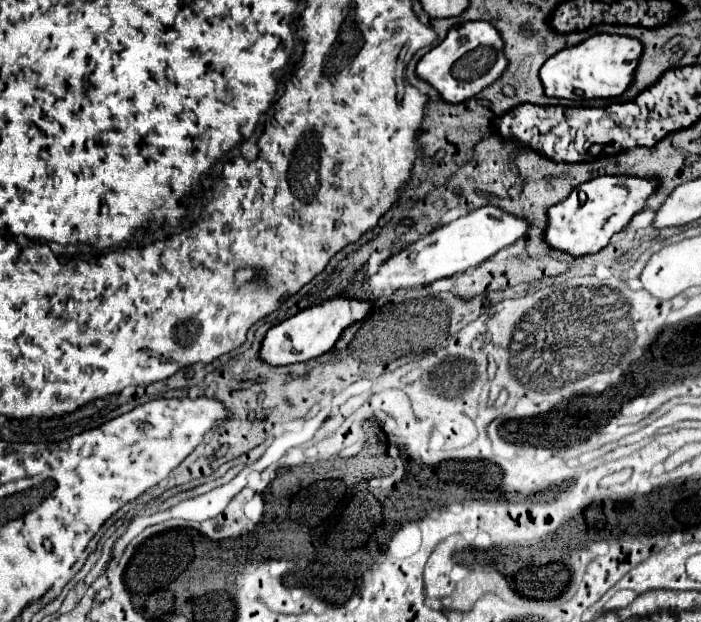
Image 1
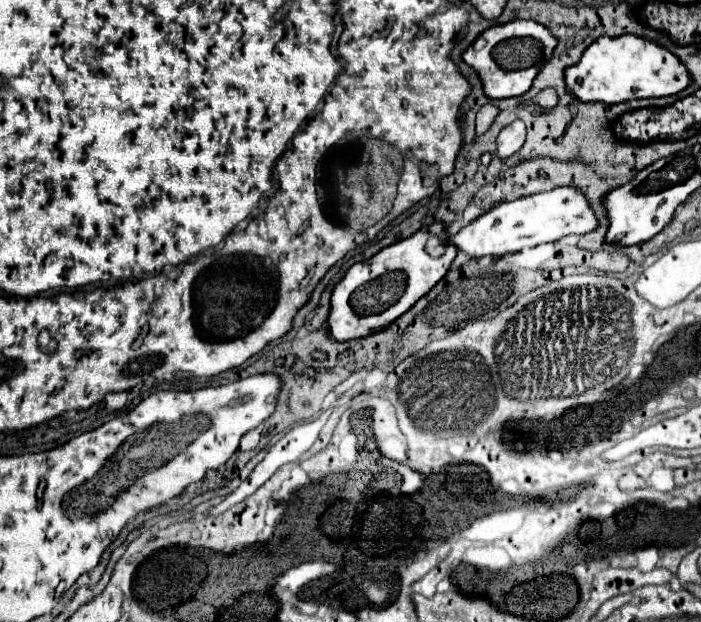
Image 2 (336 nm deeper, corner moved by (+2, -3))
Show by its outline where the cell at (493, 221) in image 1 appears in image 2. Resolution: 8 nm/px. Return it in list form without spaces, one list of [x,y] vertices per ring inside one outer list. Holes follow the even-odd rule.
[[[556,187],[552,191],[528,195],[514,199],[510,203],[500,203],[488,213],[480,215],[470,225],[462,227],[454,235],[454,245],[472,259],[480,257],[502,257],[508,253],[518,253],[524,247],[536,247],[540,243],[558,241],[564,235],[590,233],[598,225],[588,201],[574,187]]]

